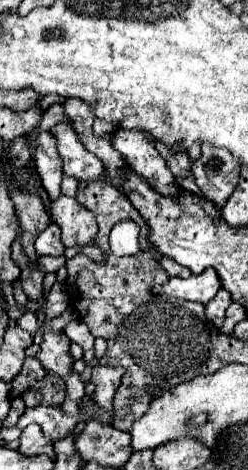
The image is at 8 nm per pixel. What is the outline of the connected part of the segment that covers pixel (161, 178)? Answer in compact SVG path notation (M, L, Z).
M115 129L111 137L111 145L123 155L135 173L145 177L161 195L177 197L181 189L153 143L155 139L139 129Z

